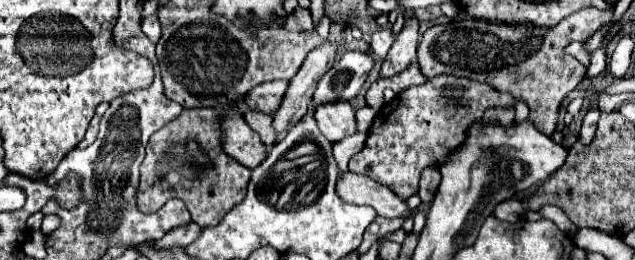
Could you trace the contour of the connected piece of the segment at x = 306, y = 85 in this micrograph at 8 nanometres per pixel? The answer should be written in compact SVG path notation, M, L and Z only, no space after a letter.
M331 25L331 31L329 31L327 41L325 41L323 45L319 45L317 49L313 49L313 53L309 53L309 57L303 61L303 65L301 65L301 69L297 71L297 75L289 81L287 93L285 93L279 109L273 113L273 129L275 129L277 135L287 133L293 125L297 125L297 123L305 117L305 113L309 111L309 105L311 105L311 101L313 101L313 93L315 93L315 89L317 89L319 79L333 67L335 51L337 51L337 47L339 47L341 41L343 41L343 29L341 29L341 25Z

